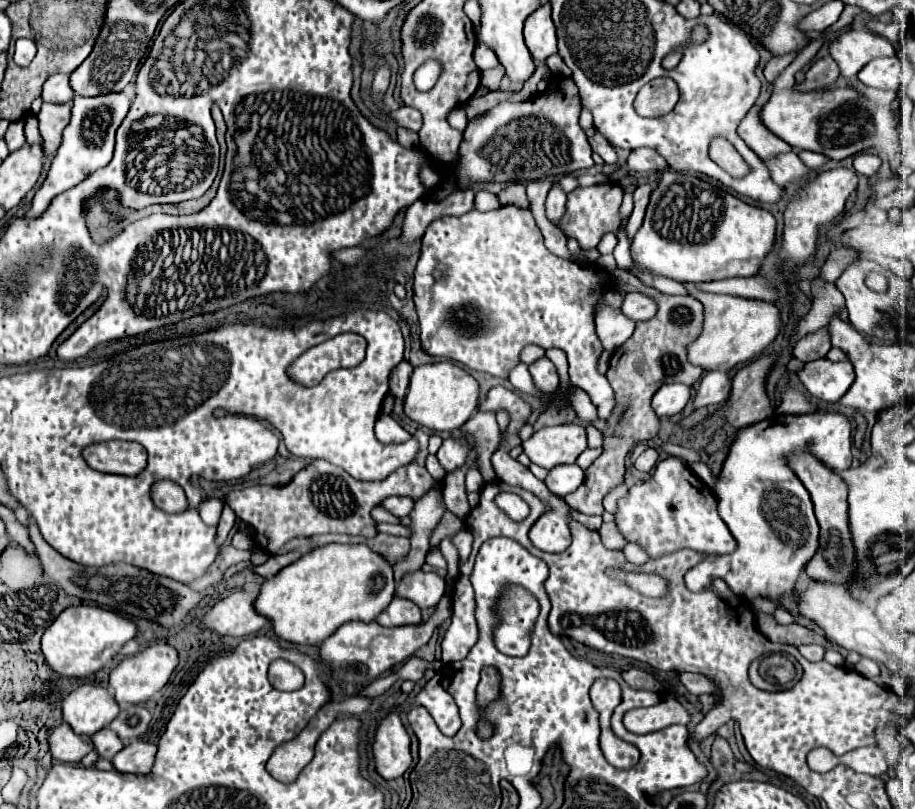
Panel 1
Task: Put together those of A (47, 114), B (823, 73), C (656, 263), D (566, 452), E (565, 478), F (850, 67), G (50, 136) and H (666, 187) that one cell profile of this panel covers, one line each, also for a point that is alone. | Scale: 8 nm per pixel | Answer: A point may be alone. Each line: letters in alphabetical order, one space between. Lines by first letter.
A G
B
C H
D
E
F

